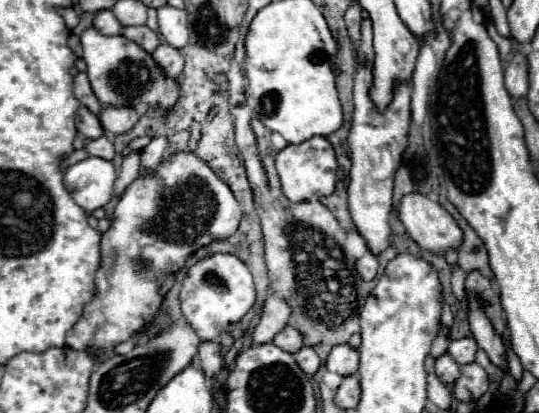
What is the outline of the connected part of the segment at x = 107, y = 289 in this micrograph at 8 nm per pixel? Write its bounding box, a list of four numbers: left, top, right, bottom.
[67,152,243,360]

